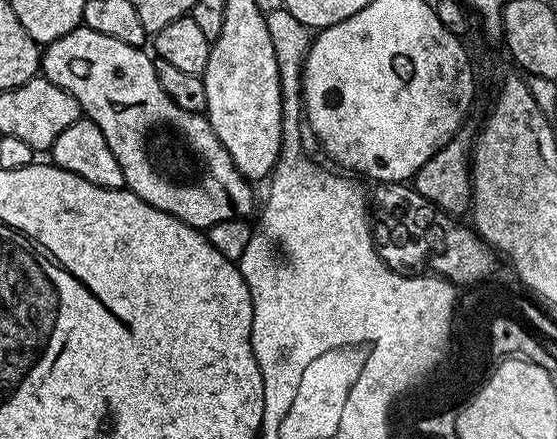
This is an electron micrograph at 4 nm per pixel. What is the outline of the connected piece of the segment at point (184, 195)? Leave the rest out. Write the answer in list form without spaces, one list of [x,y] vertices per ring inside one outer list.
[[[80,25],[77,29],[65,33],[65,37],[48,43],[42,48],[41,75],[42,78],[53,81],[53,85],[68,91],[79,102],[80,112],[86,118],[93,120],[101,129],[101,133],[105,133],[105,141],[109,141],[109,149],[113,149],[113,157],[117,157],[117,165],[121,165],[123,182],[137,197],[141,197],[149,205],[153,205],[165,213],[169,213],[174,219],[180,219],[190,227],[200,229],[208,229],[217,225],[218,222],[229,221],[231,218],[250,216],[250,211],[255,207],[255,195],[251,192],[252,184],[244,179],[243,174],[237,169],[237,165],[233,165],[233,157],[229,157],[225,145],[221,145],[206,114],[181,109],[171,100],[169,93],[165,93],[165,89],[161,89],[161,81],[155,72],[155,59],[150,54],[147,56],[145,52],[143,47],[125,45],[125,41],[117,41],[117,37],[105,37],[105,33],[97,33],[93,29]]]

